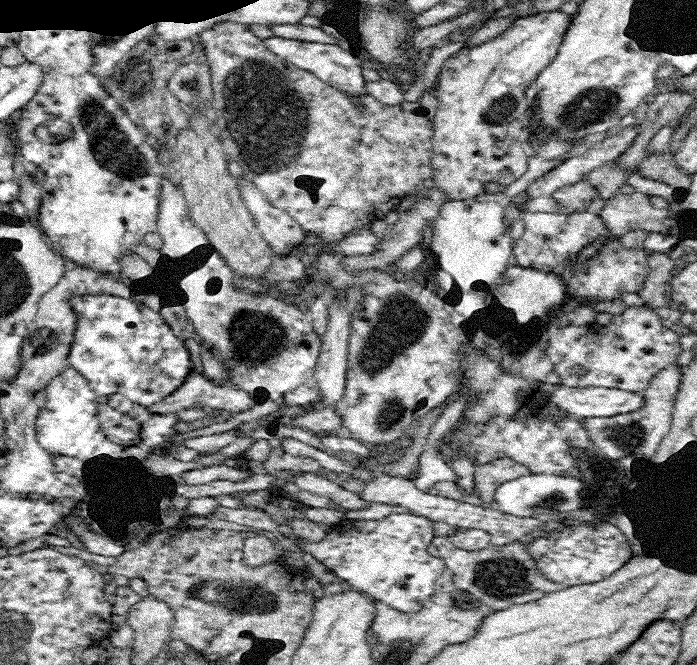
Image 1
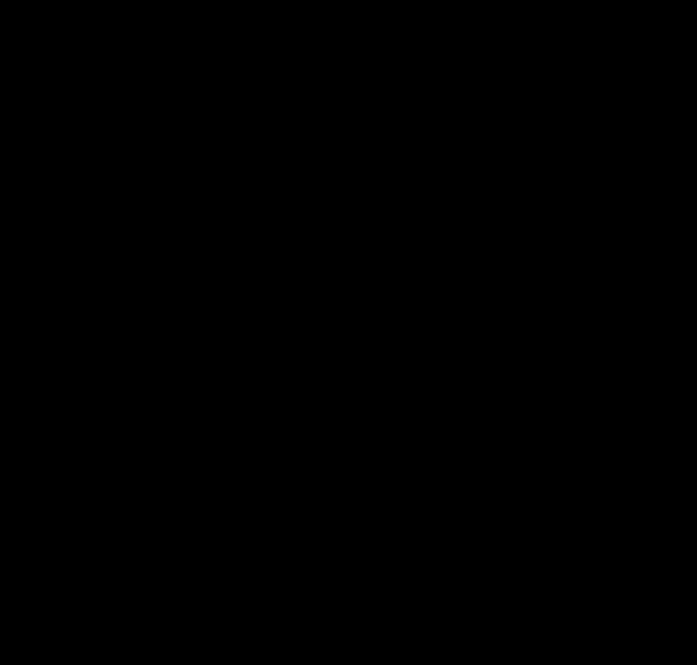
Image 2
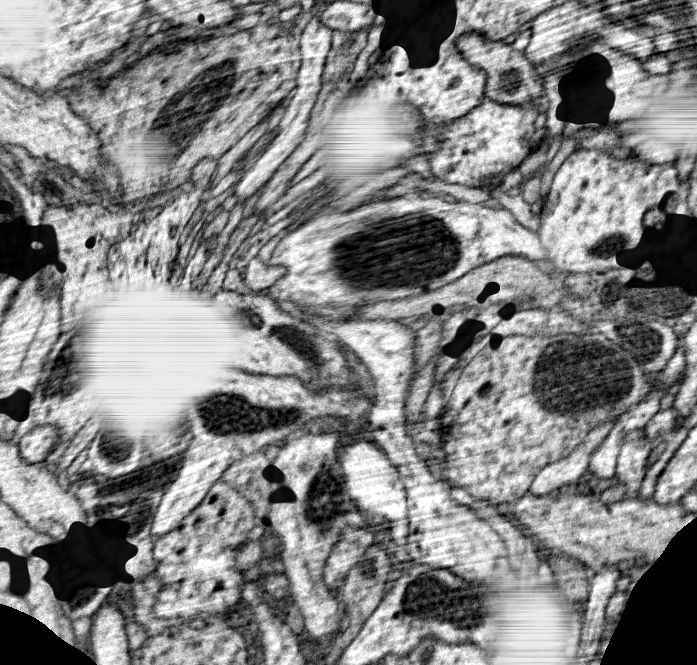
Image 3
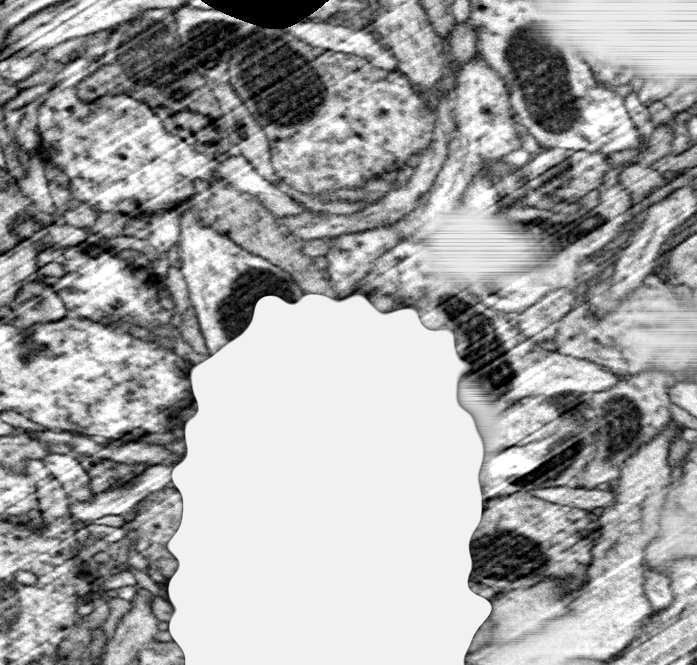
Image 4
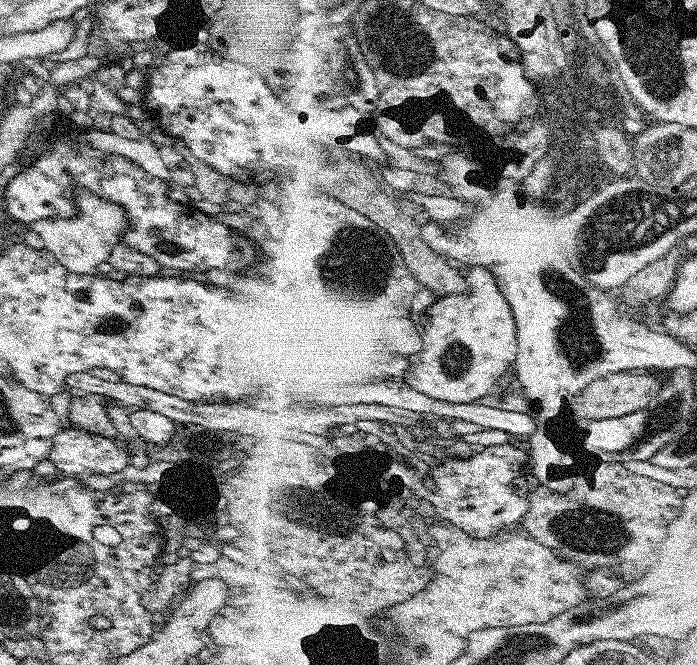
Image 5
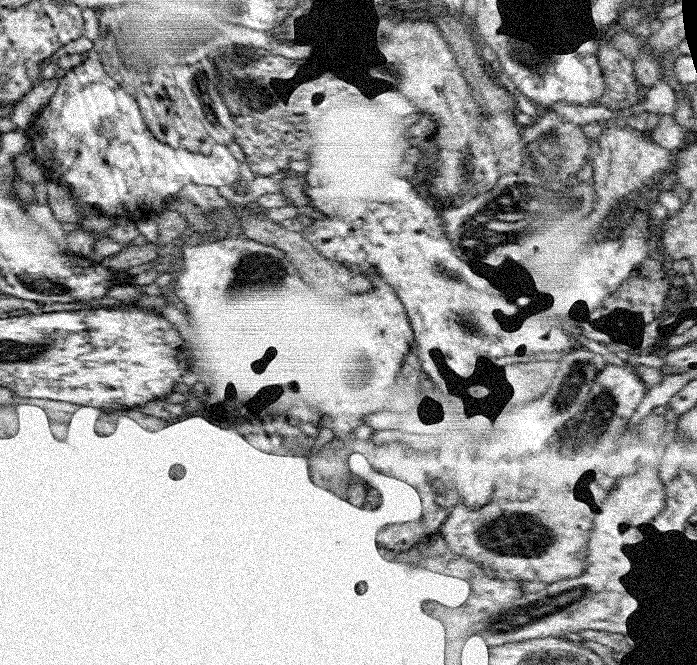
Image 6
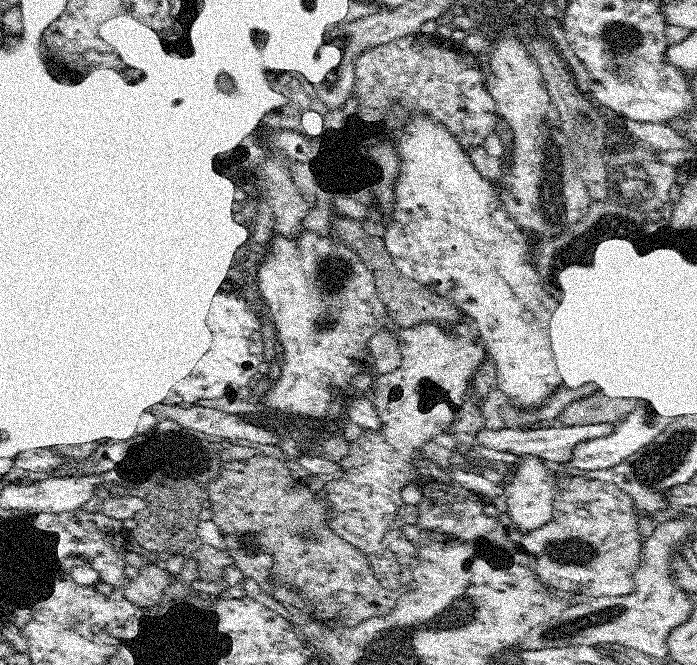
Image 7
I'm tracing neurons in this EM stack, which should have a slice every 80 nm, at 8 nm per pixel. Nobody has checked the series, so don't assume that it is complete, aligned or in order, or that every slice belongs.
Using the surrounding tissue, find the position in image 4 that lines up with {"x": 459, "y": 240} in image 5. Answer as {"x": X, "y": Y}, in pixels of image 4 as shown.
{"x": 357, "y": 280}

